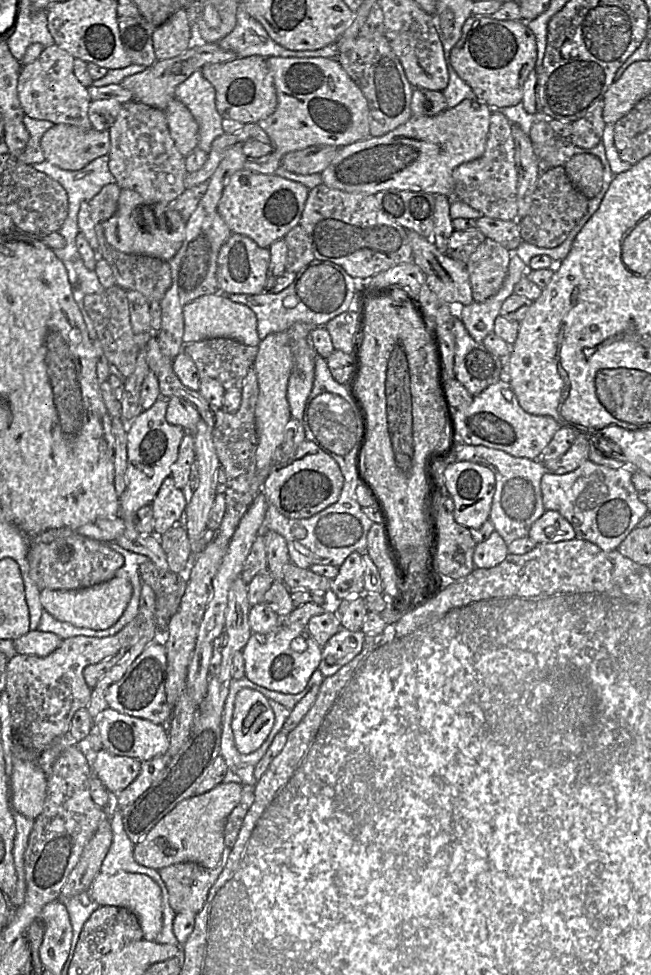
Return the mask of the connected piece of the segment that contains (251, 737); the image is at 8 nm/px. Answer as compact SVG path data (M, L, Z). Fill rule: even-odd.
M242 689L236 696L232 719L235 745L241 754L256 751L267 739L275 721L269 700L260 692Z

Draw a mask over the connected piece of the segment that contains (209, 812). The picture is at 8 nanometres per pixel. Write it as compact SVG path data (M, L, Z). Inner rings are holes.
M220 783L204 794L194 795L180 802L135 844L135 861L155 870L182 862L197 863L205 868L218 866L225 848L226 820L239 804L241 794L241 784Z

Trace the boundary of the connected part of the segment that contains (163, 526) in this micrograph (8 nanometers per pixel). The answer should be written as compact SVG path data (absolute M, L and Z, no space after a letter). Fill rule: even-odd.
M167 477L150 505L153 512L153 534L161 537L175 525L181 524L186 506L183 491L175 486L171 477Z

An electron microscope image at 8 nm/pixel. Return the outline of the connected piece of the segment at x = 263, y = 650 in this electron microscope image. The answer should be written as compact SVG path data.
M280 624L266 634L252 634L242 649L245 677L251 682L285 694L298 694L304 690L321 661L322 647L307 628L289 628Z

